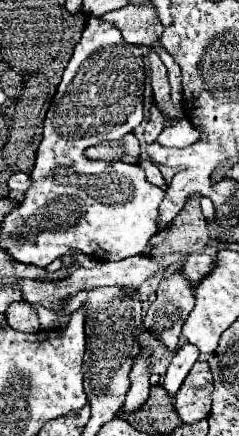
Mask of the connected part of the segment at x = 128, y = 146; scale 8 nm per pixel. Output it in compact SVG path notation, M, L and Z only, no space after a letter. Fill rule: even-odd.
M126 134L122 140L118 142L102 142L98 146L92 146L84 152L86 158L90 160L122 160L128 164L136 164L140 158L140 146L138 146L138 138L134 134Z

